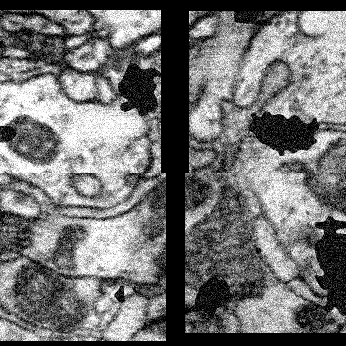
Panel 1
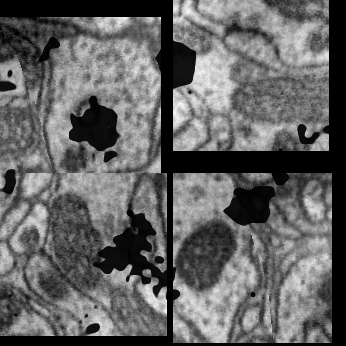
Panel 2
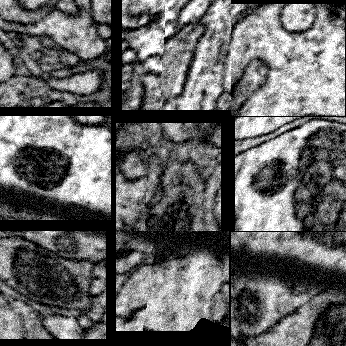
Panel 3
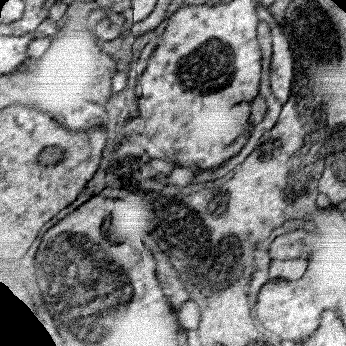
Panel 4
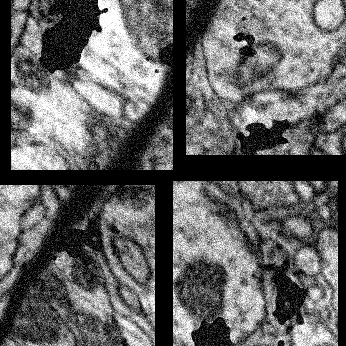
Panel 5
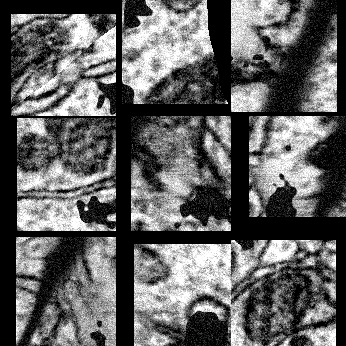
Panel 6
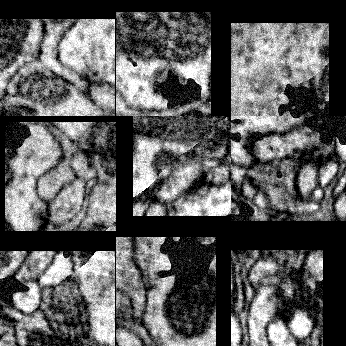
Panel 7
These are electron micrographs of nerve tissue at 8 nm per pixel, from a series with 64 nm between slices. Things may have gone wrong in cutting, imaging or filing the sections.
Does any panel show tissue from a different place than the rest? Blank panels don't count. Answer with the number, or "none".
none

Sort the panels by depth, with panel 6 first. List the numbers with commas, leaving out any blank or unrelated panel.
6, 1, 3, 5, 4, 7, 2

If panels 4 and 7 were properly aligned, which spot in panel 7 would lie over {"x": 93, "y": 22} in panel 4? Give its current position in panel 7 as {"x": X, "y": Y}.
{"x": 282, "y": 254}

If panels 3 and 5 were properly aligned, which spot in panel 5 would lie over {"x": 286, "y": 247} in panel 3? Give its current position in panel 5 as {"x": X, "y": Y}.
{"x": 135, "y": 62}

